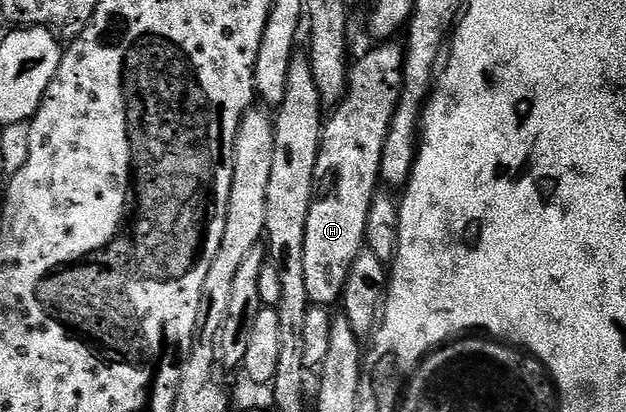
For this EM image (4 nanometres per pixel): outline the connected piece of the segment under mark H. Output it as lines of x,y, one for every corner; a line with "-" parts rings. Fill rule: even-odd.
381,42
370,52
352,61
349,85
345,97
328,113
321,130
321,149
313,179
313,201
307,214
307,238
303,242
303,271
307,281
307,298
313,306
333,306
345,295
347,274
355,258
365,248
368,214
373,197
379,191
381,178
381,155
391,130
393,115
401,97
405,77
405,49
397,42

